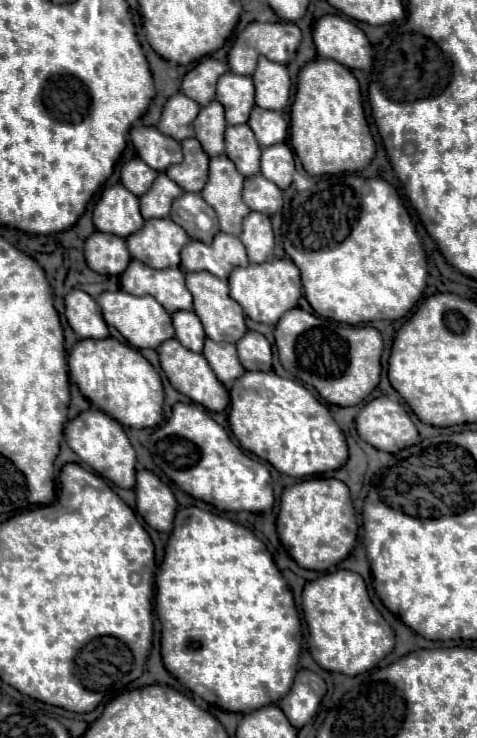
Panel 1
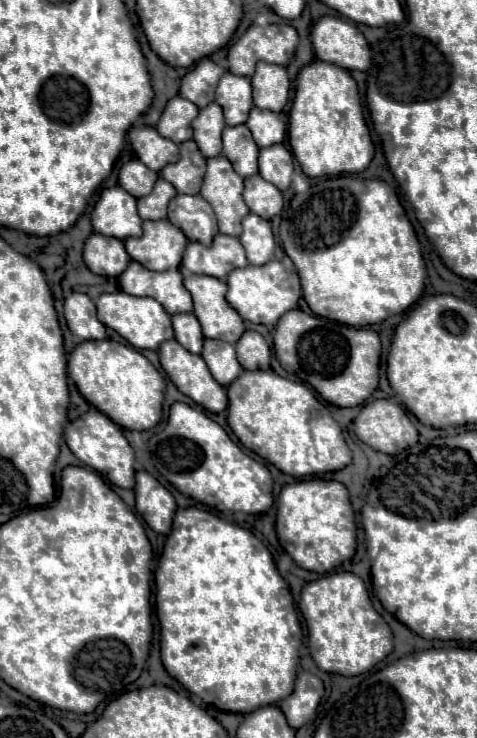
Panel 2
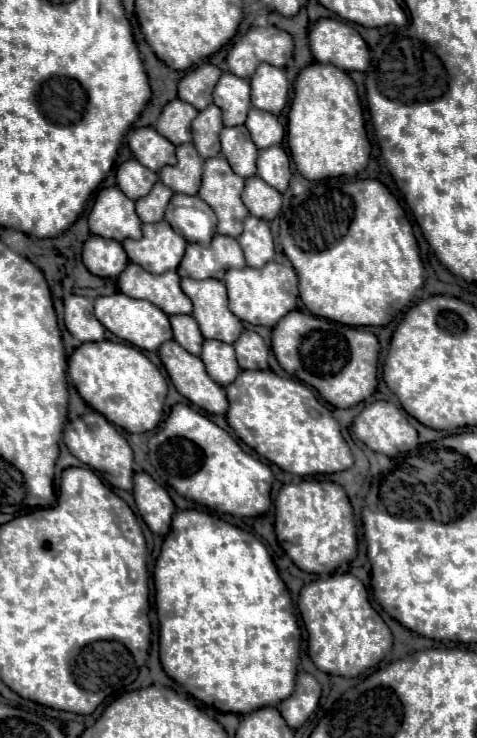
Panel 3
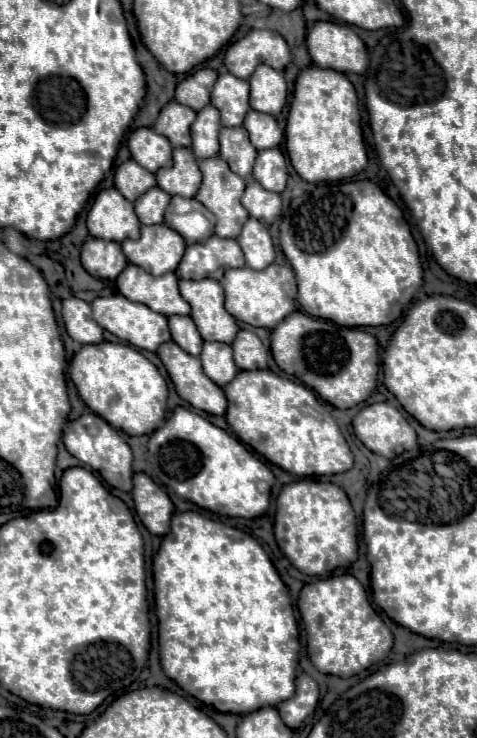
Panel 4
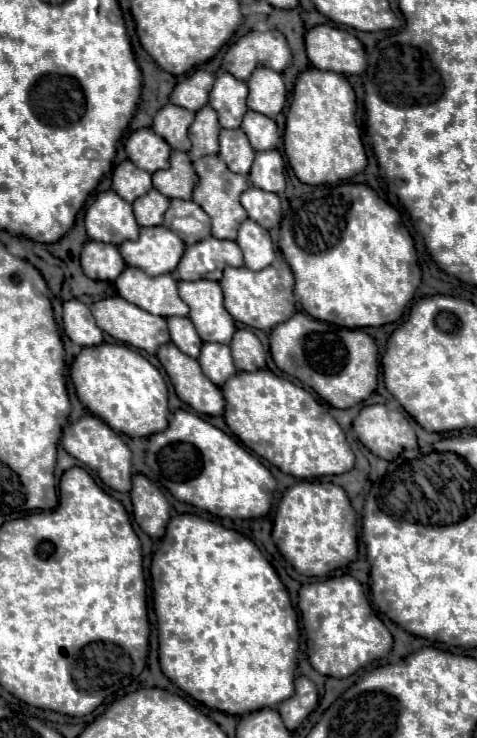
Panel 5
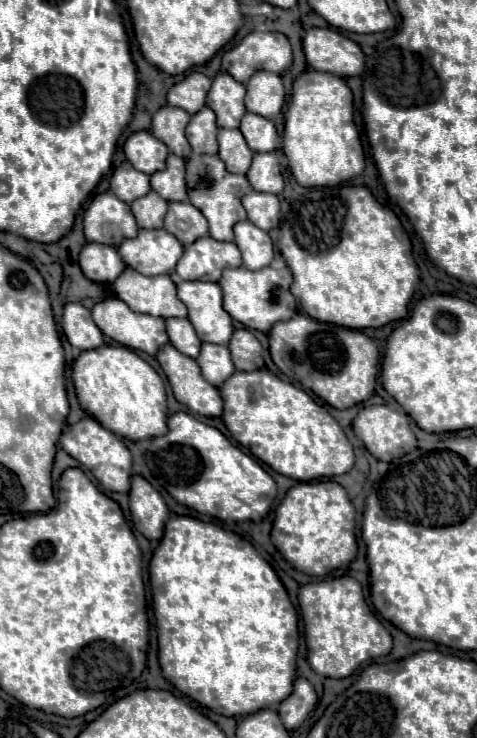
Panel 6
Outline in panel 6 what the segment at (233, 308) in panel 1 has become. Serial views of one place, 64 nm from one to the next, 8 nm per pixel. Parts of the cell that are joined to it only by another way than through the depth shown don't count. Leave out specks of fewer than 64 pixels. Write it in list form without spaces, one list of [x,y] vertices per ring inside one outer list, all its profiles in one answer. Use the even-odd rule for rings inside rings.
[[[180,282],[178,298],[188,308],[198,338],[212,344],[228,344],[234,326],[230,314],[222,308],[222,290],[214,282]]]

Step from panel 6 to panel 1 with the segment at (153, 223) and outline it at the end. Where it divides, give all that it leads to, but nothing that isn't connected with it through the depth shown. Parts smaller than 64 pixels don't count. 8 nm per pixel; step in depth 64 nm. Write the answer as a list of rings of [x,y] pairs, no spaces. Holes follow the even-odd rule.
[[[160,172],[158,178],[154,180],[152,188],[144,196],[140,196],[142,218],[144,220],[148,220],[148,218],[168,218],[172,200],[180,194],[182,194],[182,188],[176,182],[172,182],[164,172]]]

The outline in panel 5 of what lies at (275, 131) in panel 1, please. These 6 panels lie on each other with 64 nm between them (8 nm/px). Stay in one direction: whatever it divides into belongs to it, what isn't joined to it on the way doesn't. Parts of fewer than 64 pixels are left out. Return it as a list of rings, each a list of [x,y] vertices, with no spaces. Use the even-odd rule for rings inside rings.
[[[248,110],[242,120],[242,130],[246,132],[250,146],[254,150],[274,150],[278,146],[278,128],[276,122],[264,114]]]

